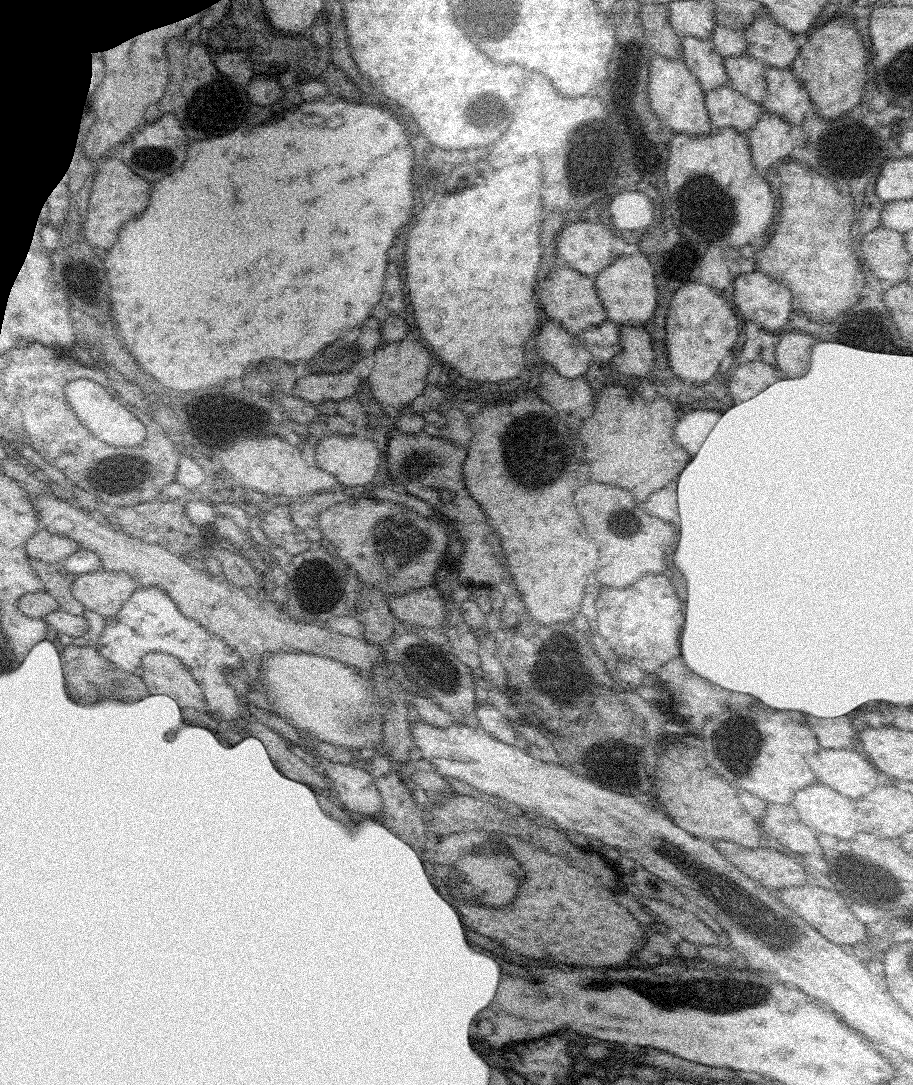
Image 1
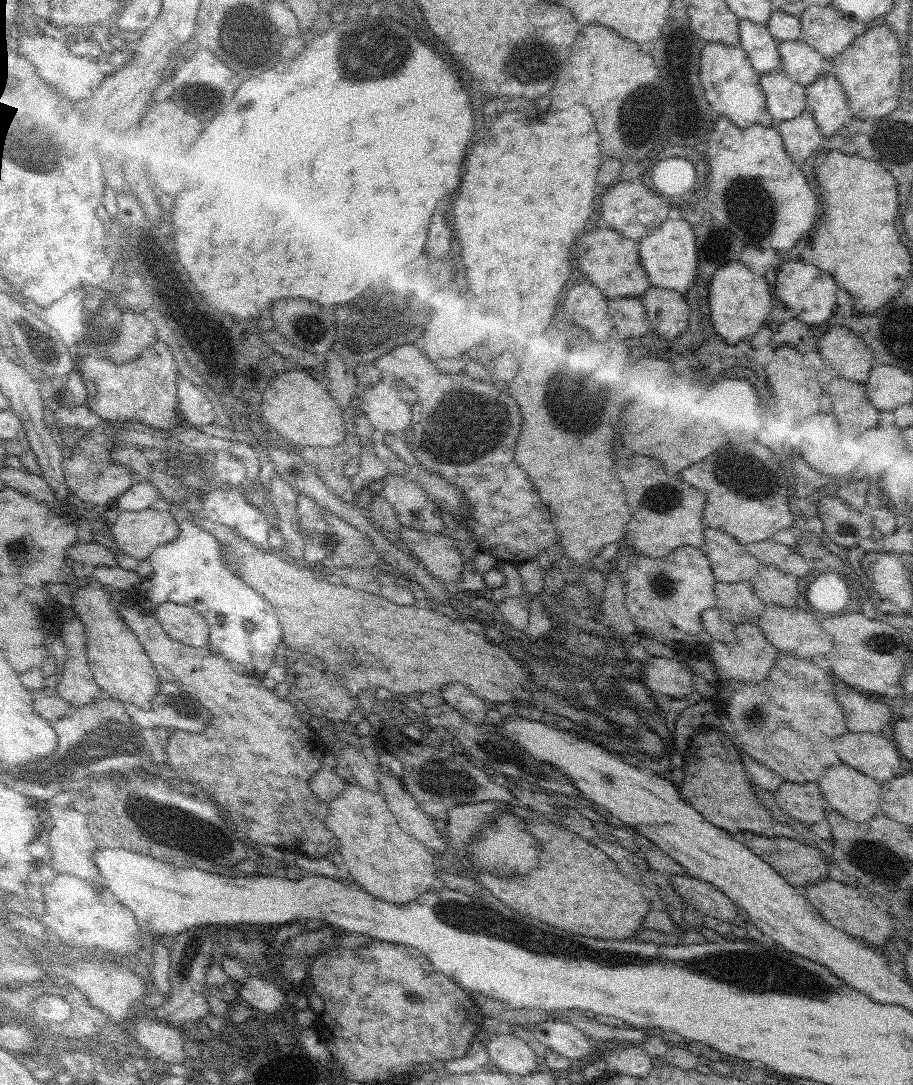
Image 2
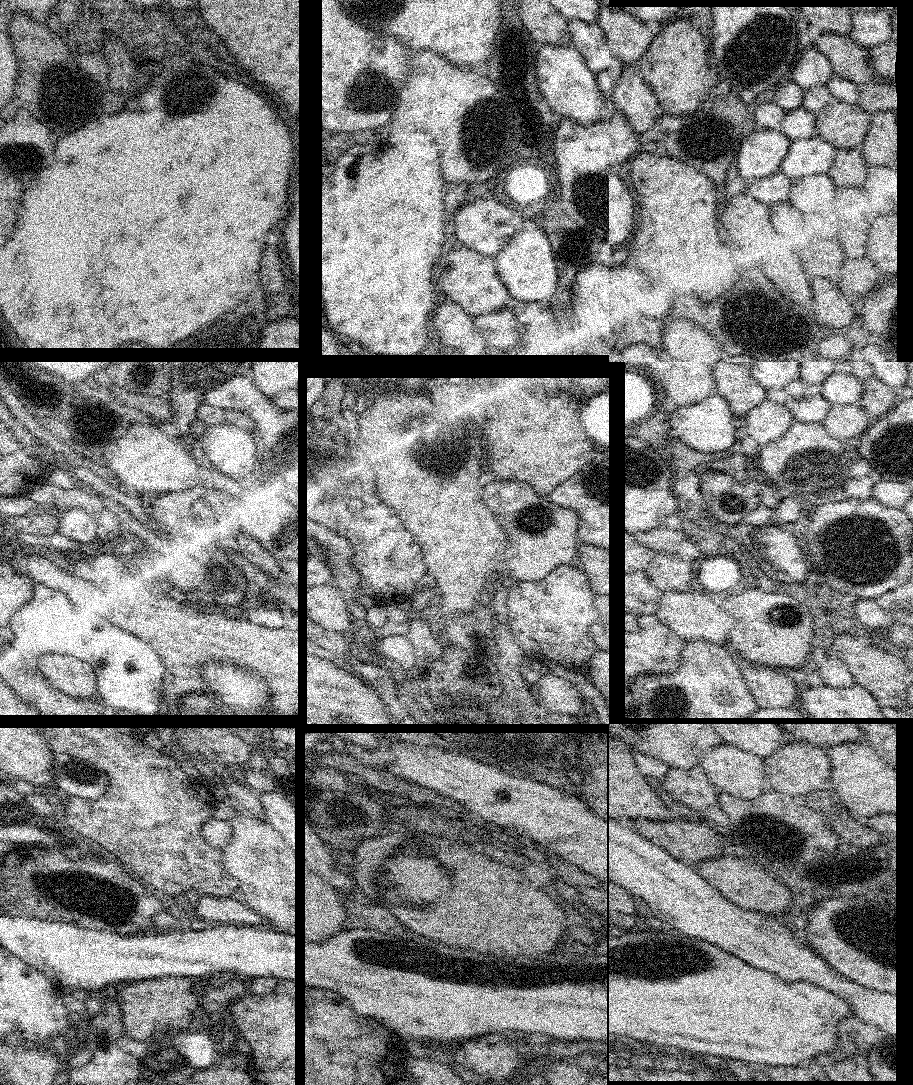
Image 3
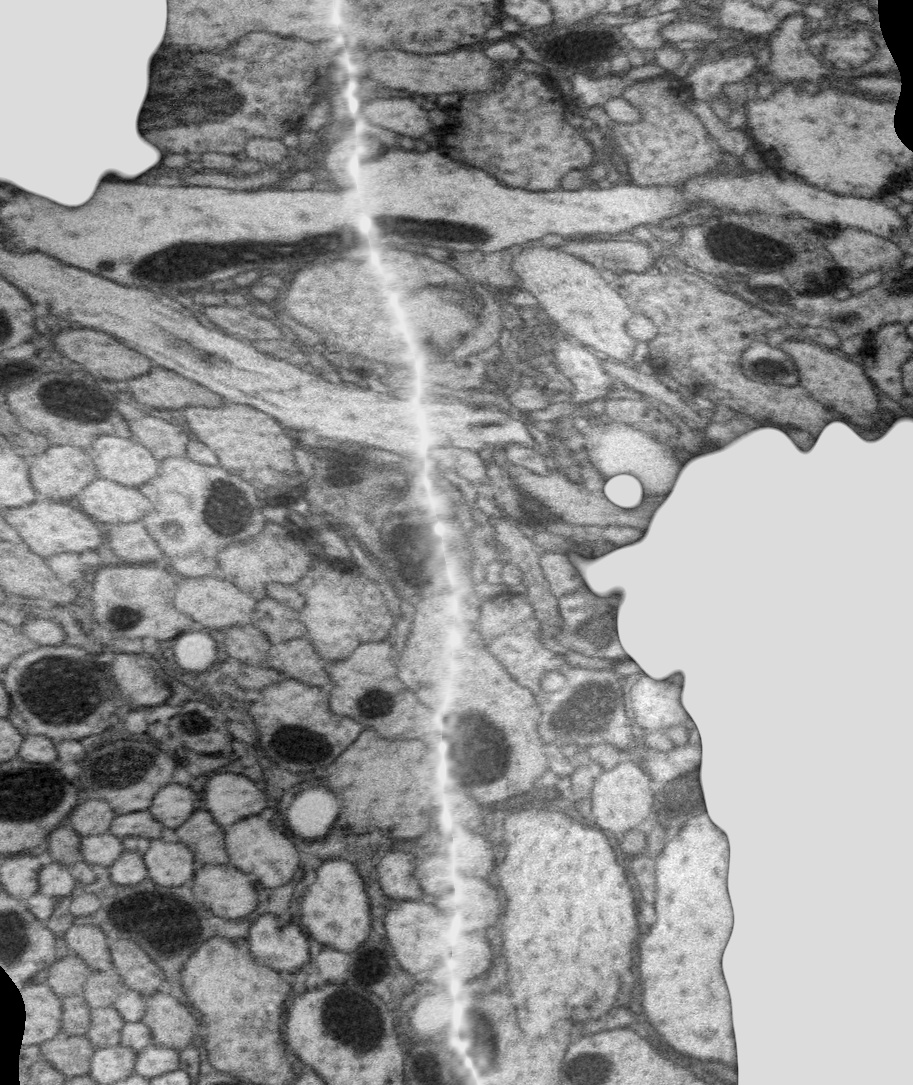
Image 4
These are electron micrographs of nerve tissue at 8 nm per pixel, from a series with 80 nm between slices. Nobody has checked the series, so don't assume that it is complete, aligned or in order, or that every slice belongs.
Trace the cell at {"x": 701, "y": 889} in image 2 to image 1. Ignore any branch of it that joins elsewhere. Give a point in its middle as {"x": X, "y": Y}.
{"x": 692, "y": 930}

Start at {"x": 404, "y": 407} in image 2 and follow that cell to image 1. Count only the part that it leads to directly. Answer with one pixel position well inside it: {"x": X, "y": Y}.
{"x": 354, "y": 462}

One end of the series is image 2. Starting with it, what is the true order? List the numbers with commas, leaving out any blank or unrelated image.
2, 3, 4, 1

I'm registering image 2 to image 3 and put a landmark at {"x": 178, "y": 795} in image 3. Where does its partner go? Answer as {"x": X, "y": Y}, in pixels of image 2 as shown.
{"x": 286, "y": 747}

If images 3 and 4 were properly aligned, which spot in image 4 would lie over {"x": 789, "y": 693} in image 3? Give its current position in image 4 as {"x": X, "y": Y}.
{"x": 111, "y": 542}

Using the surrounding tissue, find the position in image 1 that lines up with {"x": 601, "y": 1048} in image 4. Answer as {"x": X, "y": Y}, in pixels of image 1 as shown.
{"x": 470, "y": 125}

